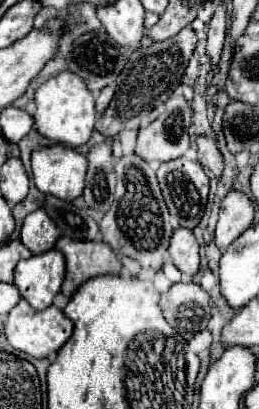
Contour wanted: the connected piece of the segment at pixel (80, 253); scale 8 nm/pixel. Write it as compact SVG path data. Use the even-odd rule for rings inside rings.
M61 237L55 245L67 261L67 275L61 287L61 293L69 299L75 291L89 279L99 275L121 275L123 265L111 247L99 241L73 241L69 237Z

